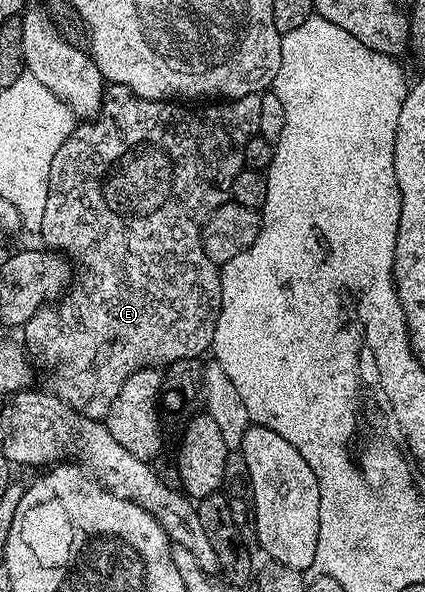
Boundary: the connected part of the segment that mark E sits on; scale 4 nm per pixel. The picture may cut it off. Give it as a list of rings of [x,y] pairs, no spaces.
[[[114,83],[105,86],[104,103],[100,106],[99,115],[94,119],[77,122],[73,126],[70,137],[66,137],[62,149],[54,153],[54,161],[50,161],[48,174],[46,214],[42,217],[38,235],[39,238],[44,238],[45,248],[59,251],[61,255],[71,260],[78,270],[66,294],[55,304],[56,311],[51,311],[51,306],[45,305],[40,311],[34,313],[34,317],[30,317],[28,323],[24,324],[22,346],[27,358],[39,370],[41,367],[44,371],[52,371],[51,394],[57,395],[62,402],[73,407],[81,415],[90,419],[103,420],[107,416],[110,405],[114,405],[114,397],[118,397],[118,389],[126,385],[126,377],[138,373],[144,367],[167,365],[179,359],[200,359],[203,351],[207,352],[211,348],[222,305],[222,281],[220,267],[214,261],[210,261],[210,257],[206,257],[204,252],[202,245],[204,222],[222,204],[229,202],[234,181],[238,173],[245,170],[246,141],[250,141],[253,135],[259,132],[261,113],[262,94],[247,95],[231,101],[216,101],[211,105],[181,105],[176,101],[143,99],[130,89]]]

